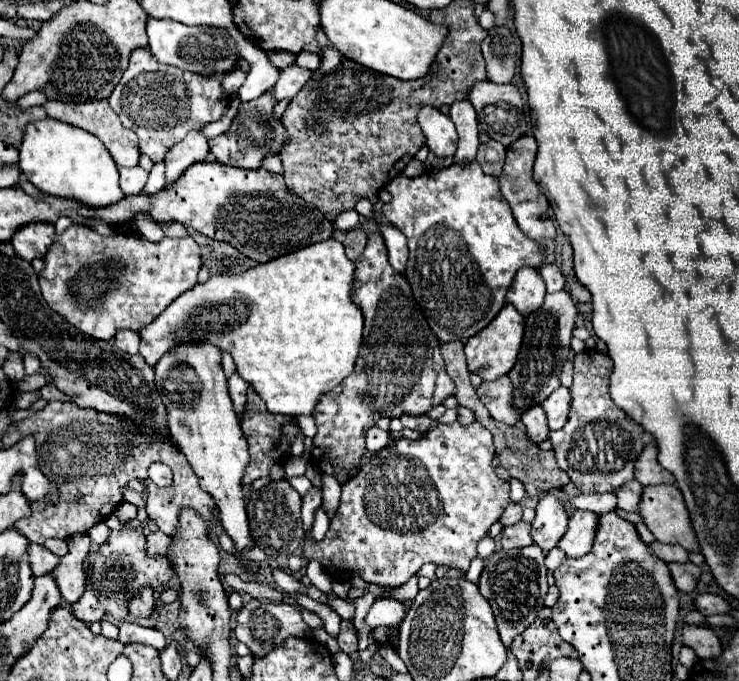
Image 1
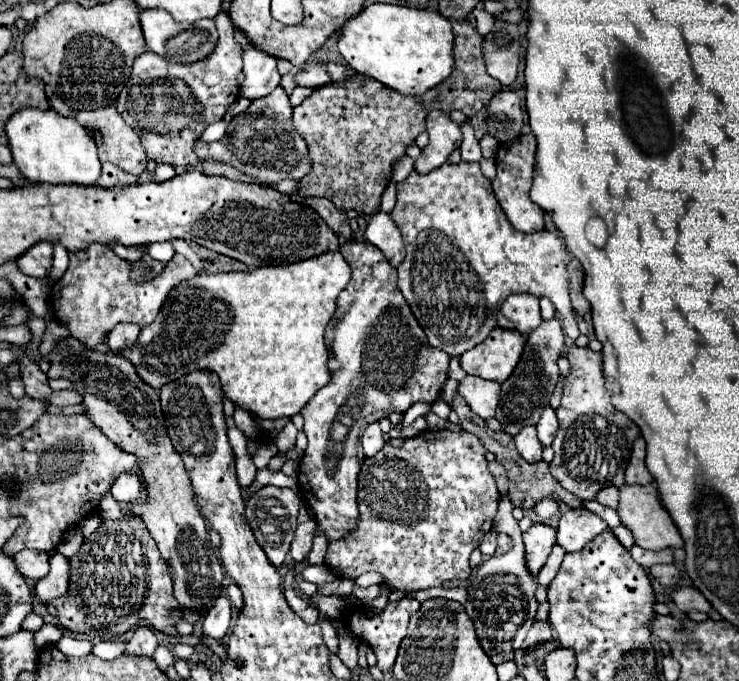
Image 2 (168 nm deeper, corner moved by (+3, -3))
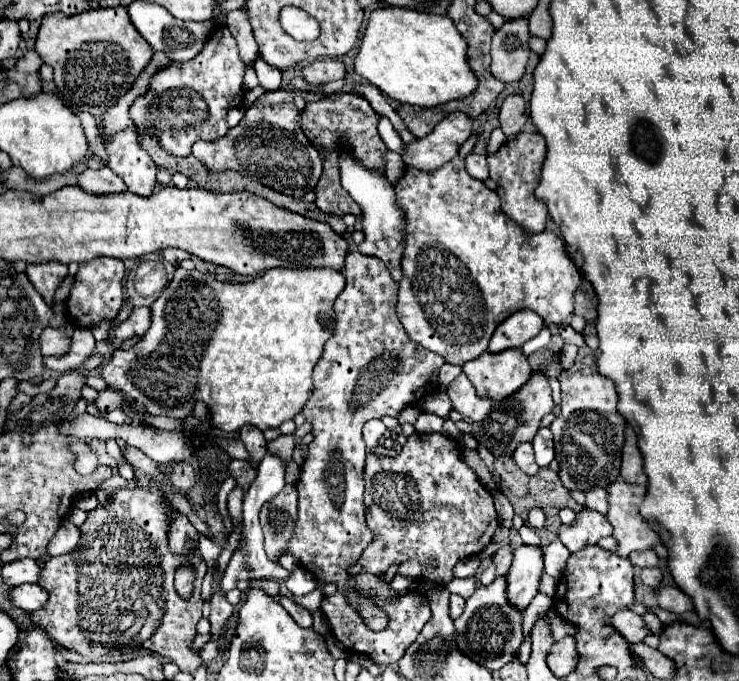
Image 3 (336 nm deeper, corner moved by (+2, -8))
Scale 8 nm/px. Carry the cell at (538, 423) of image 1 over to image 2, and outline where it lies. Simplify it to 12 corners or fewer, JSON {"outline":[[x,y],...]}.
{"outline":[[524,426],[516,436],[516,450],[524,460],[542,460],[536,426]]}

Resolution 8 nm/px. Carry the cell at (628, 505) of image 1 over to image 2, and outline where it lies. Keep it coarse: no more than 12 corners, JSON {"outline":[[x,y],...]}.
{"outline":[[618,488],[600,490],[596,500],[604,506],[616,508]]}

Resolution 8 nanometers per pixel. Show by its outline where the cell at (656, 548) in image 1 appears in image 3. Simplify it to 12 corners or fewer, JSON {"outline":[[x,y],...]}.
{"outline":[[649,551],[631,553],[635,567],[657,567],[657,555]]}

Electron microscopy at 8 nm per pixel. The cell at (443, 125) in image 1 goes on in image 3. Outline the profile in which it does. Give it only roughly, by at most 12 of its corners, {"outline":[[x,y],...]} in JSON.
{"outline":[[451,113],[401,159],[421,171],[451,161],[473,119]]}

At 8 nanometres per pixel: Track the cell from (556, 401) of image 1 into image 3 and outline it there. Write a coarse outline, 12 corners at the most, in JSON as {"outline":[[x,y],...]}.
{"outline":[[541,427],[531,441],[535,463],[547,467],[553,457],[553,433]]}

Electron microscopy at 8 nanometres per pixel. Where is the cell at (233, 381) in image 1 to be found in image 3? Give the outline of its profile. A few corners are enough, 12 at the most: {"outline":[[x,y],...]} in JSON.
{"outline":[[245,425],[239,437],[251,455],[251,463],[267,453],[263,431]]}

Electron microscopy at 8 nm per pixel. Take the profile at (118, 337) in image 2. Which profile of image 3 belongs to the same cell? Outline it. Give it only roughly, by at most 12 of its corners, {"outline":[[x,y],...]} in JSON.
{"outline":[[133,307],[117,325],[113,347],[133,335],[145,335],[151,317],[149,307]]}

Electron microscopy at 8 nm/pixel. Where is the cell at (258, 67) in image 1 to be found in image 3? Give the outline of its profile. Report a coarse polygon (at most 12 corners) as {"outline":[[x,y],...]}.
{"outline":[[257,59],[255,71],[267,91],[281,87],[281,71]]}

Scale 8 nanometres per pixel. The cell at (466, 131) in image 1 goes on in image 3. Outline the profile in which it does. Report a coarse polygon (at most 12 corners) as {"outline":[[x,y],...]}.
{"outline":[[467,155],[467,171],[475,179],[489,177],[487,159],[483,155]]}

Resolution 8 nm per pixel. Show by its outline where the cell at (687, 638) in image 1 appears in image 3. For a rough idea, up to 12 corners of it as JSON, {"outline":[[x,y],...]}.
{"outline":[[619,611],[613,629],[629,643],[643,641],[649,629],[633,611]]}

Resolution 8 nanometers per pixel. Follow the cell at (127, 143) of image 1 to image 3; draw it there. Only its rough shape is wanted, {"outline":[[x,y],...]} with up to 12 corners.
{"outline":[[133,129],[105,147],[109,167],[135,195],[149,197],[157,165]]}

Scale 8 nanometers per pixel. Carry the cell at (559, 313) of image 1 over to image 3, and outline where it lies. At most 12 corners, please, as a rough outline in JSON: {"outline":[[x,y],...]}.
{"outline":[[541,373],[497,401],[473,433],[493,457],[533,441],[553,411]]}

